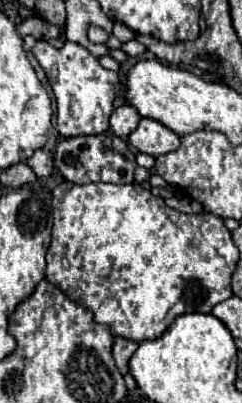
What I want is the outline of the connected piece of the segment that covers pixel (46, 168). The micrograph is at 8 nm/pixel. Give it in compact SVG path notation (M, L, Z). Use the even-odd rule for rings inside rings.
M37 150L29 160L27 164L35 170L35 174L39 178L47 178L51 172L53 172L53 160L43 152L43 150Z

